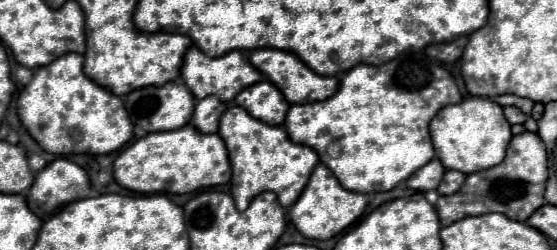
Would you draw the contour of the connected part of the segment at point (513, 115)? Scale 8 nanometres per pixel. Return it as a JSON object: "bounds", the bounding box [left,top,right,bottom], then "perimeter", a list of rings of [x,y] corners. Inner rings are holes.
{"bounds":[505,106,527,124],"perimeter":[[[505,106],[505,118],[511,122],[511,124],[523,124],[527,120],[527,114],[523,114],[519,108],[515,106]]]}

